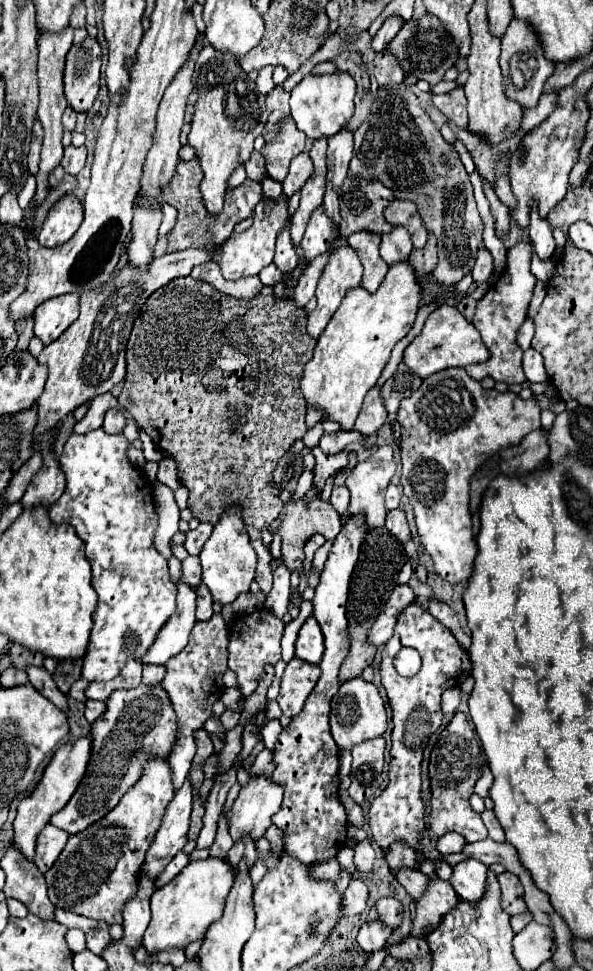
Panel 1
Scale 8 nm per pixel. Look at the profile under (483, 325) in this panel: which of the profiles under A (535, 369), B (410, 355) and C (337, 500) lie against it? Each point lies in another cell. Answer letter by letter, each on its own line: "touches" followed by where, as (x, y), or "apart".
A: touches (522, 367)
B: touches (483, 344)
C: apart

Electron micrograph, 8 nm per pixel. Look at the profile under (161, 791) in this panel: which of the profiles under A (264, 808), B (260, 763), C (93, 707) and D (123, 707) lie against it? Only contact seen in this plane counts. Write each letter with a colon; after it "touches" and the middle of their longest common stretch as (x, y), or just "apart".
A: apart
B: apart
C: apart
D: touches (121, 797)

